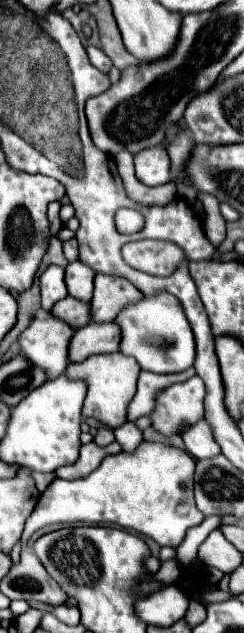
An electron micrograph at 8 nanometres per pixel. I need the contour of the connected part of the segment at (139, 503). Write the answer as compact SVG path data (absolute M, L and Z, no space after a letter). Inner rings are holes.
M143 441L133 453L121 451L117 455L107 455L91 475L77 479L77 481L55 479L47 487L47 491L39 497L35 511L31 513L31 517L25 523L25 529L21 535L21 547L23 549L27 547L29 537L37 529L41 529L49 523L73 523L73 521L115 523L119 527L135 529L147 537L151 537L159 545L177 547L183 541L185 531L203 521L203 513L195 507L195 499L193 499L193 471L195 471L195 459L187 451L175 449L169 445L161 445L161 443Z

